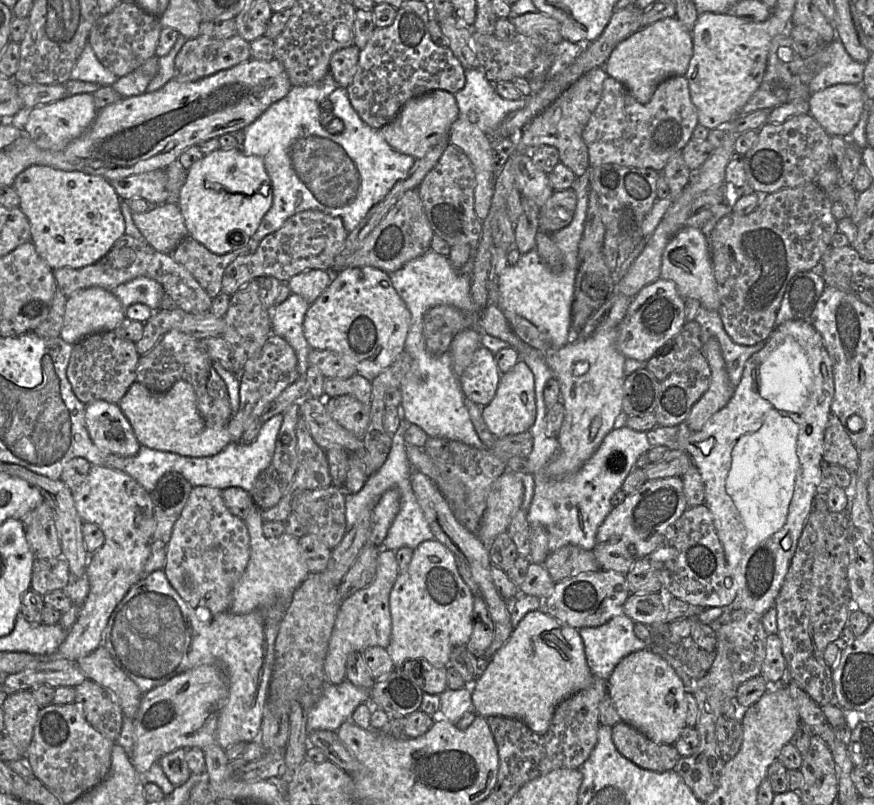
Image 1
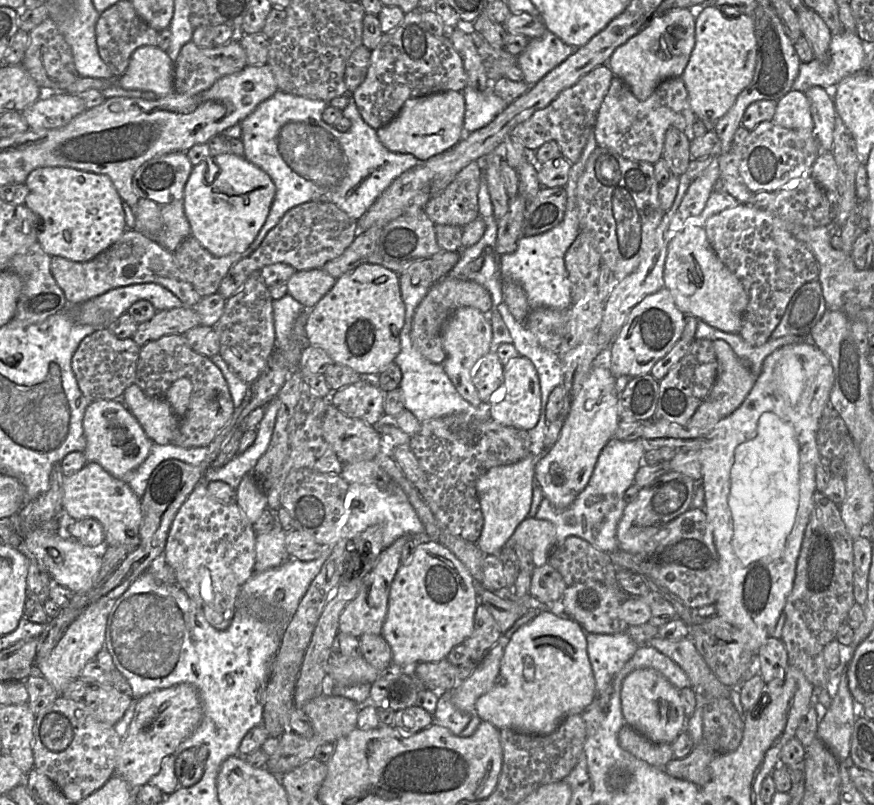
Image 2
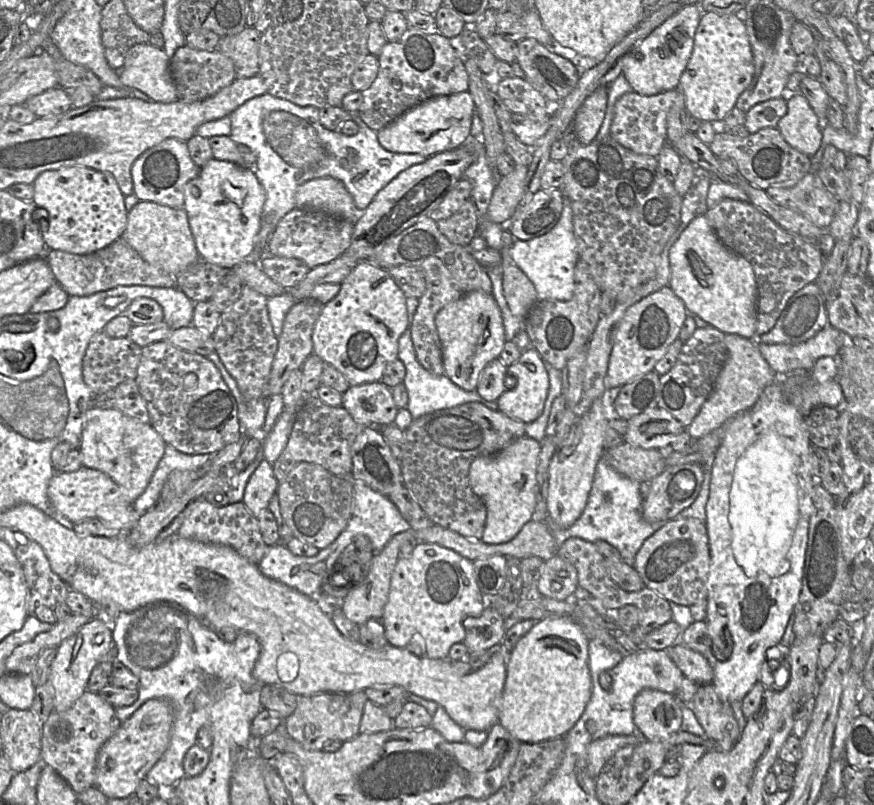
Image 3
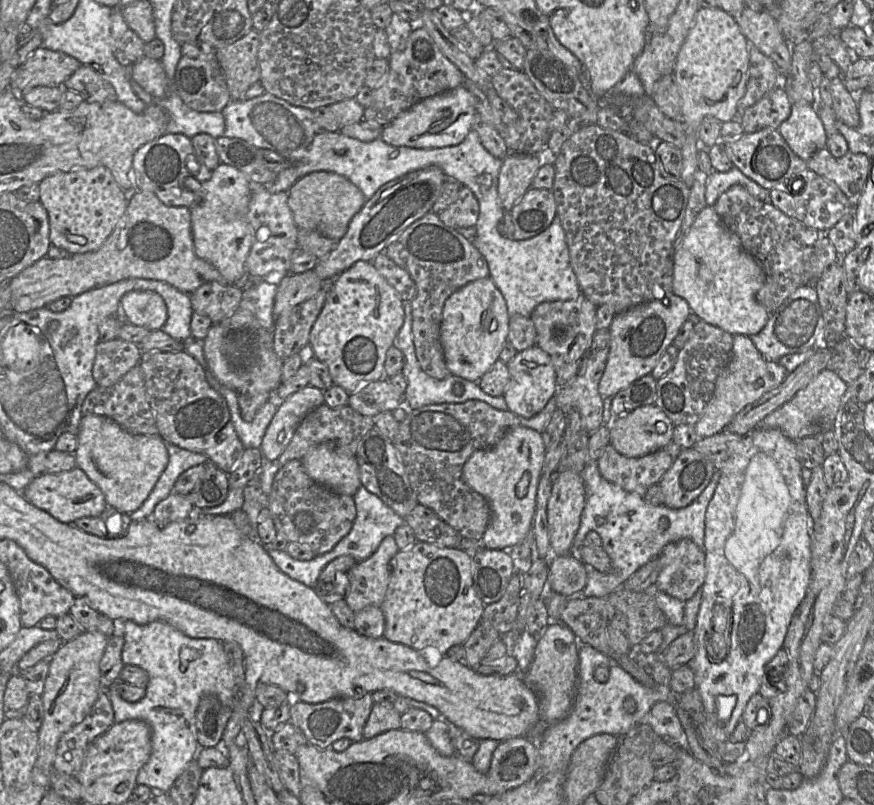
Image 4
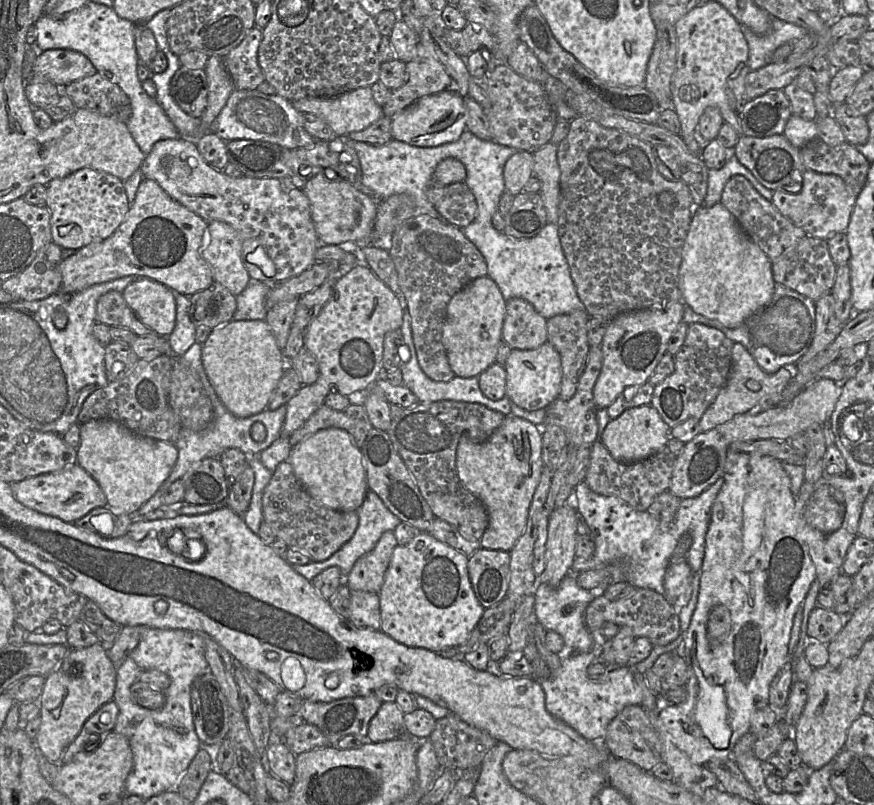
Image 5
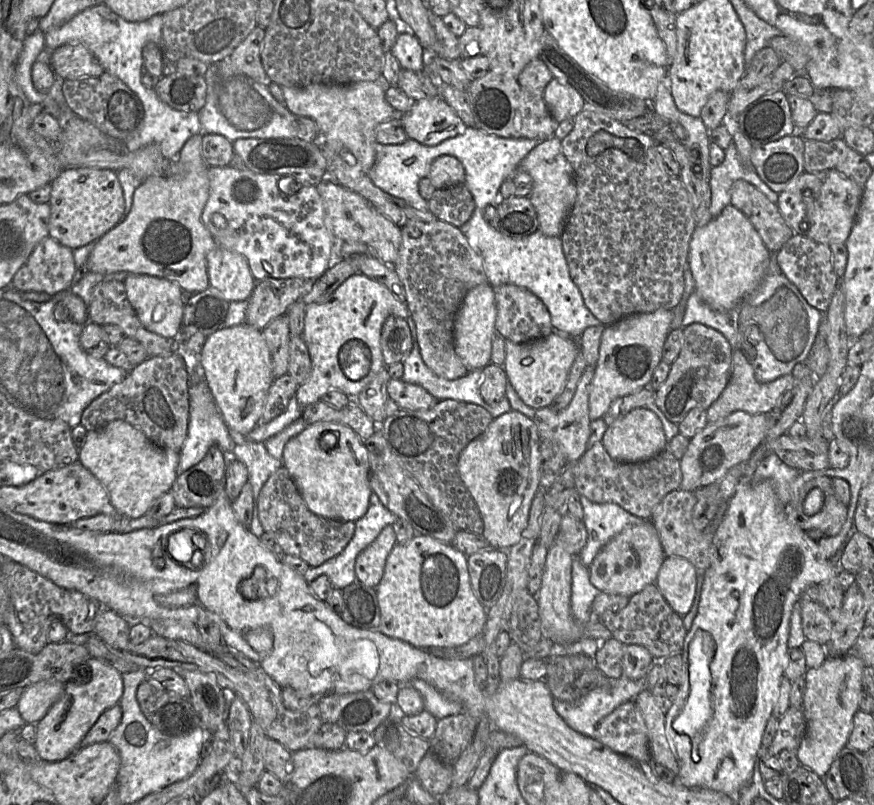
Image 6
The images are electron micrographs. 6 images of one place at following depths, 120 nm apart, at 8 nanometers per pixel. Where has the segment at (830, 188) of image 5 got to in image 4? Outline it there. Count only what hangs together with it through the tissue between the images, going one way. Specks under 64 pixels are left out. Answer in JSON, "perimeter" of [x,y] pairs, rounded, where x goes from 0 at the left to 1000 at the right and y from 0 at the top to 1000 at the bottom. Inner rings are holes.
{"perimeter":[[[922,210],[914,215],[920,224],[920,234],[914,241],[906,242],[884,234],[881,237],[883,253],[905,271],[911,271],[927,283],[938,288],[947,288],[963,270],[977,258],[962,235],[951,224],[937,219],[929,211]]]}

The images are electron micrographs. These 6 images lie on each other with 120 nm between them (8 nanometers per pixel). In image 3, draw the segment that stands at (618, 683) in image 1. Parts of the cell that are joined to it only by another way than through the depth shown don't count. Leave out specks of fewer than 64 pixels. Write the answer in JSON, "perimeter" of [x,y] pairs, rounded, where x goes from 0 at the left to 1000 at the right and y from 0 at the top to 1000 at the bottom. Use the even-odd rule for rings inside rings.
{"perimeter":[[[747,856],[732,858],[725,870],[724,896],[738,918],[754,920],[775,911],[780,901],[780,883],[773,862]]]}

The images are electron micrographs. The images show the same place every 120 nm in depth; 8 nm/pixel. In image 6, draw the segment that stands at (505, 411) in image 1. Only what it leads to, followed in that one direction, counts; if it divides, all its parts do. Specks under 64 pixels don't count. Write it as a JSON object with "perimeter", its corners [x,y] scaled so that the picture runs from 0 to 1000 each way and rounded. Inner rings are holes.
{"perimeter":[[[637,411],[622,420],[596,427],[578,422],[578,432],[579,445],[576,457],[580,472],[596,497],[613,509],[629,504],[640,491],[662,439],[661,422]]]}

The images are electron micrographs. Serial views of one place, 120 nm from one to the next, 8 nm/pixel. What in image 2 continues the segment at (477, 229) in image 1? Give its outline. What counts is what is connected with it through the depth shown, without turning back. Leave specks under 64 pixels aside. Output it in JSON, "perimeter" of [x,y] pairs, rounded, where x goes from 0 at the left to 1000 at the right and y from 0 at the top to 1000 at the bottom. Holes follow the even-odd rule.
{"perimeter":[[[551,199],[531,207],[518,225],[499,245],[492,247],[485,262],[499,280],[531,282],[548,270],[547,239]]]}

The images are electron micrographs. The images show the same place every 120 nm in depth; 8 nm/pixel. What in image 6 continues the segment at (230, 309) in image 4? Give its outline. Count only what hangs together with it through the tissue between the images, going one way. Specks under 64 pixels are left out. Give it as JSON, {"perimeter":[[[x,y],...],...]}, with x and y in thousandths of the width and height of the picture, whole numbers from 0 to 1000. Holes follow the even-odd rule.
{"perimeter":[[[239,357],[237,360],[221,365],[212,376],[206,409],[207,422],[214,424],[223,415],[235,419],[257,407],[256,400],[263,375],[254,364]]]}

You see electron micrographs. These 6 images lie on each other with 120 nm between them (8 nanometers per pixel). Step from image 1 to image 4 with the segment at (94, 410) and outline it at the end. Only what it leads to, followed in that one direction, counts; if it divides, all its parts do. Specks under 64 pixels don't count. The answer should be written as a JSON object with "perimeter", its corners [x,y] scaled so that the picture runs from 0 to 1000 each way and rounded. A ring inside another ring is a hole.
{"perimeter":[[[95,517],[88,539],[87,579],[117,610],[122,629],[150,639],[167,621],[189,584],[193,564],[183,540],[152,539],[125,519]]]}

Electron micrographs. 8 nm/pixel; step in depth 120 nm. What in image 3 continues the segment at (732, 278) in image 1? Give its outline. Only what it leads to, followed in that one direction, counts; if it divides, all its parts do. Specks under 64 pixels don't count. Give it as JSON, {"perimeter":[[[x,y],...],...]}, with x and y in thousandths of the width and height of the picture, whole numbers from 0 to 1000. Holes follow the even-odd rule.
{"perimeter":[[[828,247],[810,260],[807,268],[823,298],[860,329],[867,359],[865,419],[879,414],[887,405],[903,371],[923,353],[935,348],[944,320],[935,301],[922,299],[918,293],[899,287],[858,251]]]}

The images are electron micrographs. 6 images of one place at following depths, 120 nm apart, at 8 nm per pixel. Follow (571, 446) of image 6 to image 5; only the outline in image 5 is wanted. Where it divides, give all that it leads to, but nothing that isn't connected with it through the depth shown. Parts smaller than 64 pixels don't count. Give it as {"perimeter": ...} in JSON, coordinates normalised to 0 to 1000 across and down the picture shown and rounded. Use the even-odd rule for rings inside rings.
{"perimeter":[[[685,430],[674,432],[673,447],[666,463],[659,488],[652,497],[637,494],[624,508],[624,522],[619,530],[636,528],[642,530],[648,538],[650,549],[658,554],[676,554],[685,547],[683,511],[684,506],[680,499],[678,483],[684,471],[690,451],[689,434]]]}

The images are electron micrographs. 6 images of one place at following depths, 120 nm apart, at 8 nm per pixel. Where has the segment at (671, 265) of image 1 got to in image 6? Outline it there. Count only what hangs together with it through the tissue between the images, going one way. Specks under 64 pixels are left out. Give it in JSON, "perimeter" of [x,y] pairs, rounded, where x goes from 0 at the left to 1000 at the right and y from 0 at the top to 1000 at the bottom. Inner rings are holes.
{"perimeter":[[[834,253],[822,270],[815,271],[805,281],[797,281],[789,298],[787,330],[795,348],[796,364],[819,386],[839,384],[852,368],[867,358],[879,333],[882,316],[858,273],[850,263]]]}

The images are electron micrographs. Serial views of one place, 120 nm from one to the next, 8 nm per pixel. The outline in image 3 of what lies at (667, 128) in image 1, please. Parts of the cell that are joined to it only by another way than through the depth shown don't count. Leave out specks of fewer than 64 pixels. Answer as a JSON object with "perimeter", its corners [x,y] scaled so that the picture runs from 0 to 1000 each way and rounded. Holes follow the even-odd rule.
{"perimeter":[[[777,111],[746,119],[736,119],[727,113],[716,116],[704,129],[697,168],[706,178],[729,191],[752,195],[763,179],[762,147],[770,133],[784,134],[783,119]]]}

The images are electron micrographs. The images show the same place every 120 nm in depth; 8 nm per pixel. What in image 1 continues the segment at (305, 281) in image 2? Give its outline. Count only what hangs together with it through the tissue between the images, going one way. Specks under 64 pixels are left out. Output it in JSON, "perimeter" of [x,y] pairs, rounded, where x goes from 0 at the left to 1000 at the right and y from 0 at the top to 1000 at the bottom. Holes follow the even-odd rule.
{"perimeter":[[[356,334],[334,343],[328,352],[333,364],[356,378],[375,357],[382,340],[368,334]]]}

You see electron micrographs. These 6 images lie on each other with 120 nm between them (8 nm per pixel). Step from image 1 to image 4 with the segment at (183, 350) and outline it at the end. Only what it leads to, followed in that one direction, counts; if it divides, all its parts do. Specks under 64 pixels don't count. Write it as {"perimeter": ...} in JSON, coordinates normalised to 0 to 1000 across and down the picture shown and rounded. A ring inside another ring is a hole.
{"perimeter":[[[212,436],[162,439],[159,452],[168,496],[178,517],[183,543],[208,558],[233,564],[239,574],[262,589],[280,557],[264,523],[256,493],[237,475],[233,457]]]}

